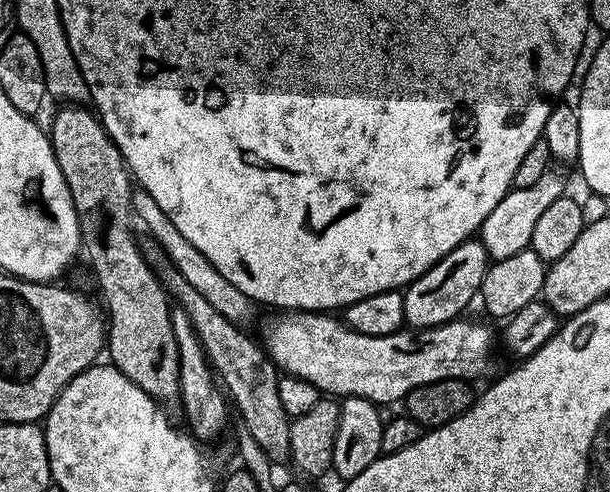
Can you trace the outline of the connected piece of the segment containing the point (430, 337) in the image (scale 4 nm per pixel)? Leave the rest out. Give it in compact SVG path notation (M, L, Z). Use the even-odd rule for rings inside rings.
M282 312L279 318L266 330L264 349L266 354L282 374L291 374L316 384L316 388L326 396L342 398L363 398L375 404L382 402L401 403L406 394L421 385L444 381L449 378L474 380L490 366L490 353L496 346L496 334L482 322L469 322L466 316L442 323L426 330L403 328L388 336L364 336L356 332L345 321L336 319L326 312Z

